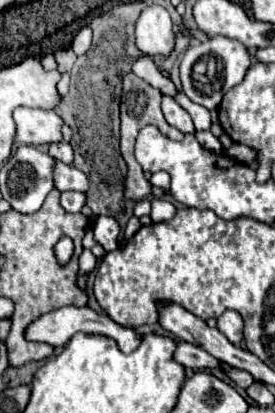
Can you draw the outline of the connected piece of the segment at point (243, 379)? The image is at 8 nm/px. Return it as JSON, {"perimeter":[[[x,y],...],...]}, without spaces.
{"perimeter":[[[223,363],[223,371],[225,371],[239,387],[243,387],[243,389],[247,389],[247,387],[251,387],[251,385],[255,383],[255,379],[253,379],[251,373],[241,371],[241,369],[235,369],[235,373],[231,373],[231,369],[227,369],[227,363]]]}

